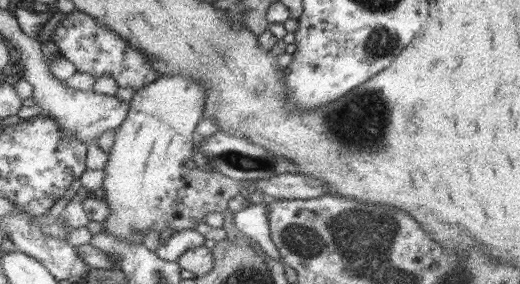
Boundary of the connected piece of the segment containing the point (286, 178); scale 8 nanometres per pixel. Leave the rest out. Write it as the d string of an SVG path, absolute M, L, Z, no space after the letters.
M283 173L269 178L255 179L255 188L266 198L279 200L305 200L317 198L326 192L324 180L311 178L301 173Z

